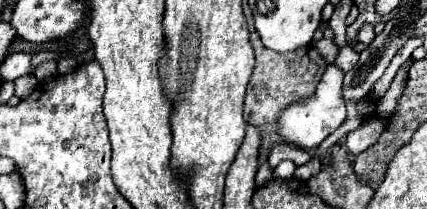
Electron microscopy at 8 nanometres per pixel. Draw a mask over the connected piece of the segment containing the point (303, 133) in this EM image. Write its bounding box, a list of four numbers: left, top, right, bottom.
[275,65,347,151]

